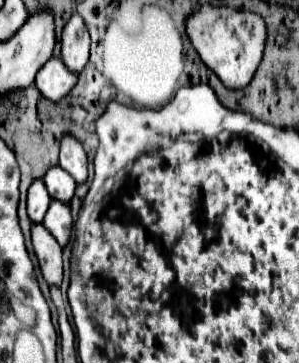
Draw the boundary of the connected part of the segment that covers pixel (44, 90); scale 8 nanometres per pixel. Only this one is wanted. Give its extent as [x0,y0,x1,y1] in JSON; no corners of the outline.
[35,57,77,101]

